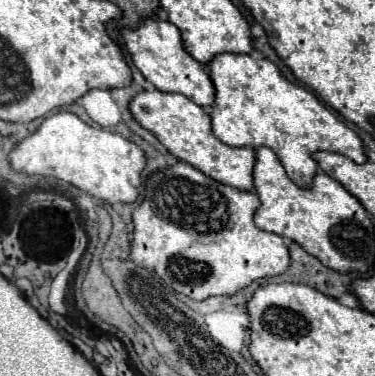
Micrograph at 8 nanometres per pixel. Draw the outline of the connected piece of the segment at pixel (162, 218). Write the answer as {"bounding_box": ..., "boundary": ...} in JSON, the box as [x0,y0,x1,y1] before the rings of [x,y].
{"bounding_box":[129,162,291,300],"boundary":[[[177,162],[147,176],[145,198],[131,214],[133,242],[129,256],[137,266],[157,274],[169,288],[193,300],[205,300],[209,296],[231,296],[253,280],[283,274],[291,264],[283,238],[255,226],[253,212],[257,206],[259,198],[255,192],[243,192],[233,186],[225,186],[205,176],[191,164]]]}

